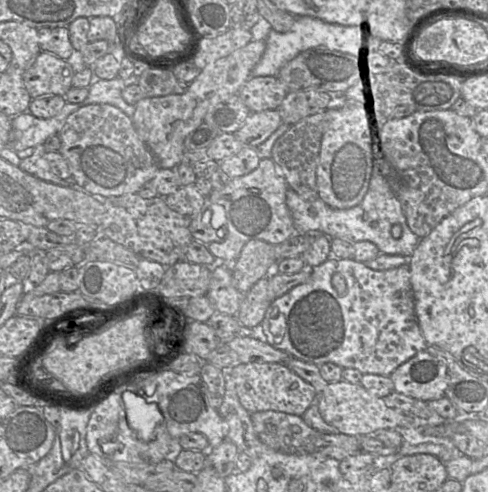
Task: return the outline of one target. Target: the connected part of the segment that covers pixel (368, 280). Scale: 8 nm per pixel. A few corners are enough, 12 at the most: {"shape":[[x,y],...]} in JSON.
{"shape":[[331,256],[262,342],[390,376],[426,350],[408,264]]}

